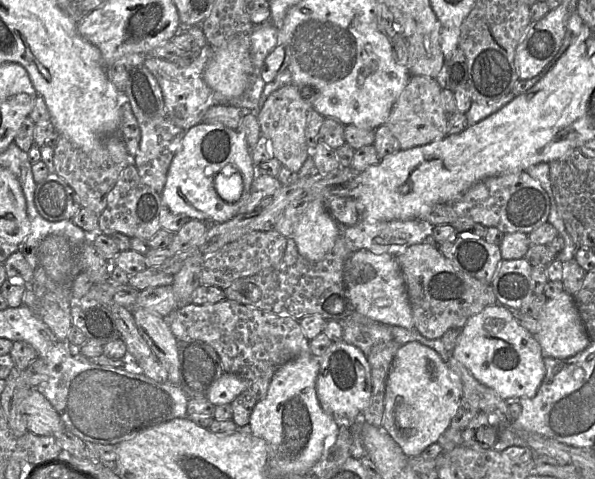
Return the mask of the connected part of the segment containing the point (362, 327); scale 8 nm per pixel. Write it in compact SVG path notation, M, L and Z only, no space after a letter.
M358 312L338 322L343 326L343 341L358 347L366 356L375 345L393 340L391 326L394 325L378 322Z

